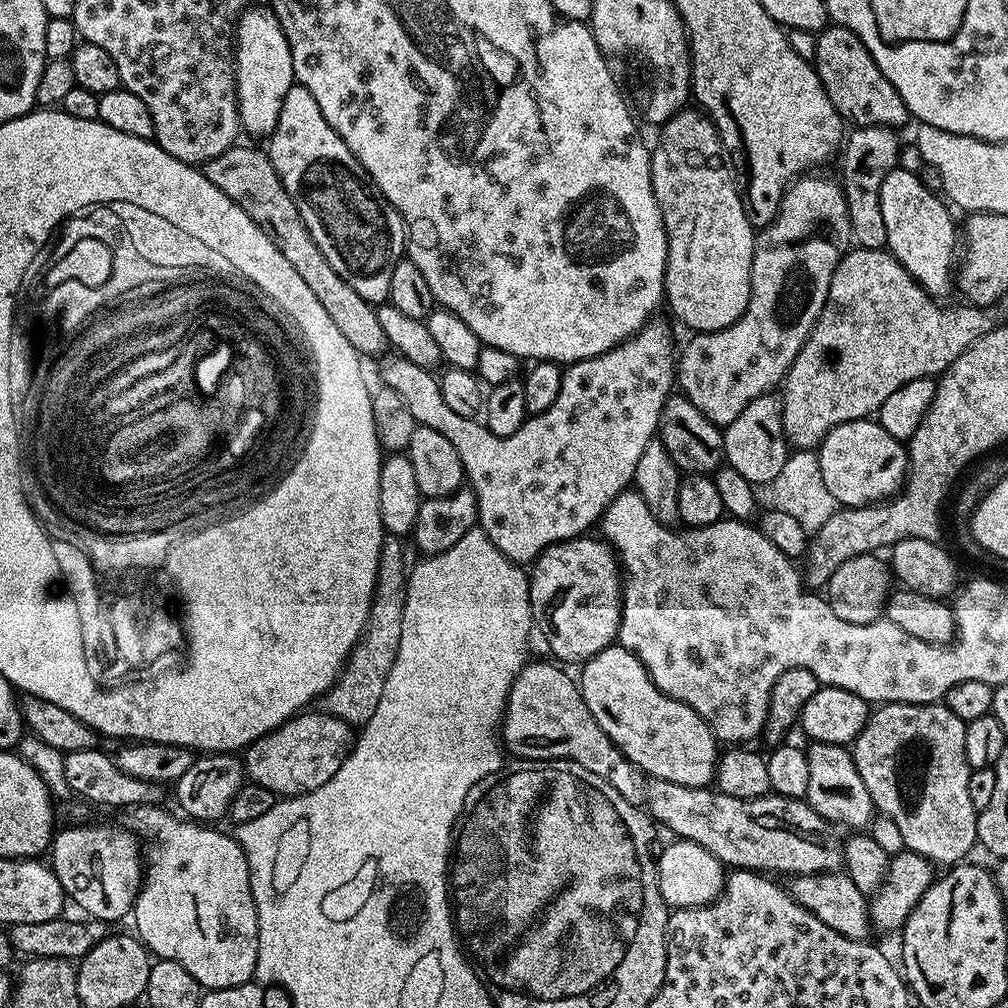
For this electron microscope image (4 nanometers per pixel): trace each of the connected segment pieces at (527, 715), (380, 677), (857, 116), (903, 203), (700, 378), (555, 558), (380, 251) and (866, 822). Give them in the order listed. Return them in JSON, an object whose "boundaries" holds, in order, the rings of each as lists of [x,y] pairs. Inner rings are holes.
{"boundaries":[[[[551,663],[525,664],[514,682],[504,711],[503,747],[521,760],[572,760],[598,774],[598,778],[610,782],[610,786],[614,786],[614,790],[618,790],[626,802],[643,805],[646,800],[646,780],[640,769],[620,753],[606,730],[598,726],[594,714],[590,714],[590,706],[586,706],[582,698],[579,683],[573,677],[571,680],[559,663]]],[[[385,533],[379,556],[378,576],[375,594],[367,626],[359,642],[352,648],[343,671],[337,676],[330,690],[316,698],[315,711],[324,716],[336,717],[350,726],[363,726],[374,714],[374,707],[382,698],[386,677],[398,654],[401,645],[402,614],[405,613],[407,596],[407,573],[404,568],[403,539],[392,533]]],[[[828,26],[817,35],[814,67],[830,102],[834,102],[834,110],[849,125],[899,129],[910,120],[906,102],[890,86],[886,74],[878,70],[878,62],[874,62],[867,46],[849,28]]],[[[896,167],[886,174],[882,182],[880,201],[882,218],[886,221],[886,248],[931,296],[944,298],[954,288],[954,269],[958,264],[958,224],[948,213],[949,205],[939,195],[936,197],[920,179],[919,175]]],[[[805,174],[789,183],[783,196],[780,197],[780,208],[776,212],[774,219],[770,221],[765,228],[759,229],[756,237],[756,245],[754,246],[754,258],[752,259],[752,273],[750,274],[750,282],[752,289],[750,290],[750,302],[746,306],[744,313],[729,326],[717,332],[702,332],[693,335],[692,341],[685,346],[684,352],[678,356],[678,388],[683,395],[687,396],[690,402],[694,402],[694,406],[698,406],[698,410],[702,410],[702,414],[710,422],[726,426],[730,422],[734,422],[734,418],[738,418],[738,414],[742,414],[742,410],[746,410],[746,406],[750,406],[750,402],[754,402],[754,398],[769,395],[773,391],[772,388],[781,383],[788,374],[788,367],[794,362],[794,358],[798,354],[798,350],[802,350],[802,346],[806,342],[806,338],[810,338],[810,334],[814,330],[814,326],[818,322],[819,314],[826,304],[827,291],[830,290],[830,282],[834,277],[834,270],[838,266],[842,254],[849,251],[850,237],[852,235],[852,227],[850,226],[850,218],[846,210],[846,198],[844,197],[843,187],[839,183],[836,184],[832,180],[827,180],[824,176],[816,176],[820,174]]],[[[585,534],[575,540],[552,544],[531,565],[528,576],[528,601],[532,607],[535,627],[544,635],[548,648],[557,661],[565,665],[583,665],[602,650],[613,647],[620,634],[620,605],[622,603],[622,565],[612,545],[603,539],[591,540]]],[[[293,83],[286,102],[282,102],[278,126],[267,144],[270,162],[282,186],[286,186],[286,194],[294,198],[294,206],[298,206],[314,246],[322,250],[322,258],[368,304],[385,303],[390,274],[394,274],[394,266],[406,252],[404,219],[388,204],[367,170],[354,158],[350,146],[338,138],[334,126],[322,118],[322,110],[318,110],[310,90]]],[[[815,742],[807,745],[806,751],[808,753],[808,761],[810,762],[810,786],[808,787],[808,795],[806,797],[808,805],[817,812],[818,815],[824,820],[831,822],[833,825],[841,826],[845,824],[846,827],[852,828],[848,830],[864,830],[871,825],[872,817],[874,815],[874,805],[870,798],[870,790],[866,790],[866,782],[862,782],[862,774],[858,774],[858,766],[854,762],[851,751],[843,744],[817,744]]]]}

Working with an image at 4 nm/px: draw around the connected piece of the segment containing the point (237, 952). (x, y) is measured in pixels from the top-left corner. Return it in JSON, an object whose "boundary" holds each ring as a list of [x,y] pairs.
{"boundary":[[[147,804],[126,812],[127,827],[152,843],[152,857],[147,857],[140,893],[136,895],[134,905],[135,935],[153,957],[183,966],[199,982],[201,989],[249,983],[256,975],[258,962],[258,914],[252,897],[246,854],[235,835],[228,833],[227,836],[216,829],[219,827],[204,822],[171,816],[166,809]]]}

